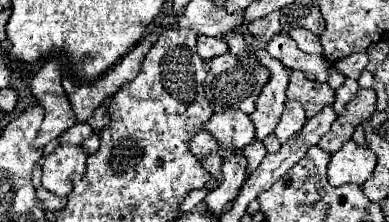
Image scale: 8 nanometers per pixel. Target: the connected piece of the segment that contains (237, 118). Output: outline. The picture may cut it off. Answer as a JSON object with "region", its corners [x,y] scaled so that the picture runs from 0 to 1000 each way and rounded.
{"region":[[[602,486],[545,514],[524,577],[555,622],[560,649],[571,649],[576,676],[622,676],[653,631],[653,559],[627,505]]]}

